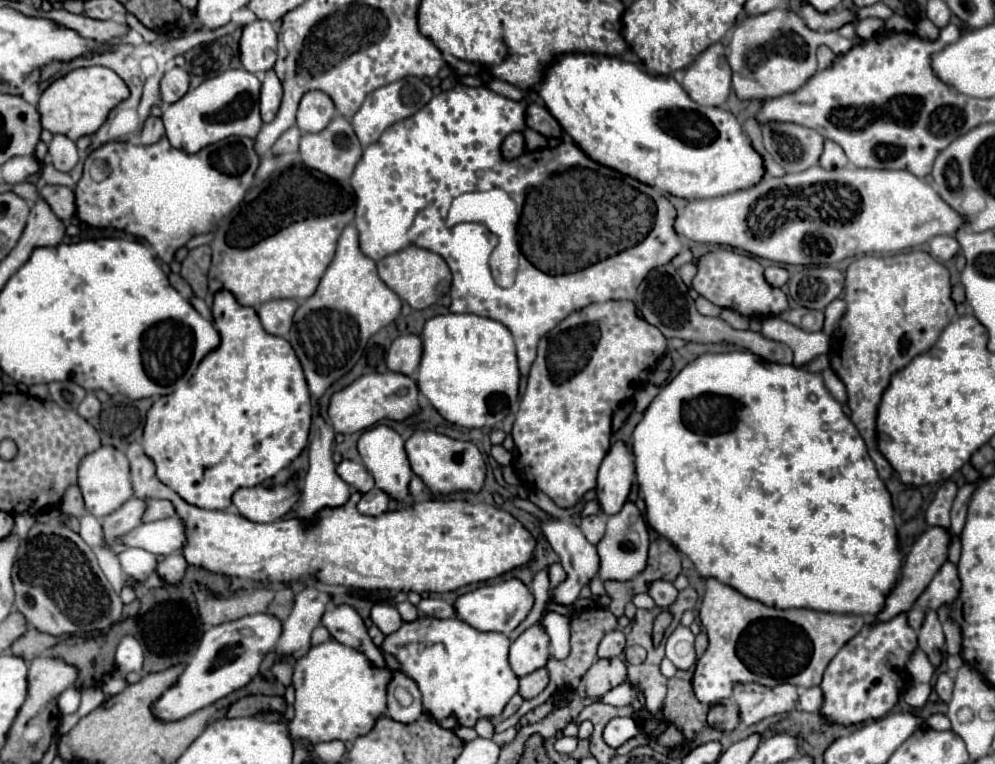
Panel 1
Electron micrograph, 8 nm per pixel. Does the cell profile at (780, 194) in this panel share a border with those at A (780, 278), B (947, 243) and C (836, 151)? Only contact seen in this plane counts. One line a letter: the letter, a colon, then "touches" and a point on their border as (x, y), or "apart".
A: touches (777, 263)
B: touches (937, 235)
C: touches (834, 168)

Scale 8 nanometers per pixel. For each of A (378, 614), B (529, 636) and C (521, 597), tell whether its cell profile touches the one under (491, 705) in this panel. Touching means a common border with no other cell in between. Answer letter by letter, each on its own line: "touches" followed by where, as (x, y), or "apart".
A: touches (394, 630)
B: touches (509, 661)
C: touches (480, 630)

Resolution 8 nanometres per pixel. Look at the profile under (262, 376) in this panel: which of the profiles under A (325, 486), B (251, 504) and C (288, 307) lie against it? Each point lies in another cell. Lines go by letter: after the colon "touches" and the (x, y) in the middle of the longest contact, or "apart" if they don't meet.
A: touches (310, 429)
B: touches (246, 486)
C: touches (264, 328)

